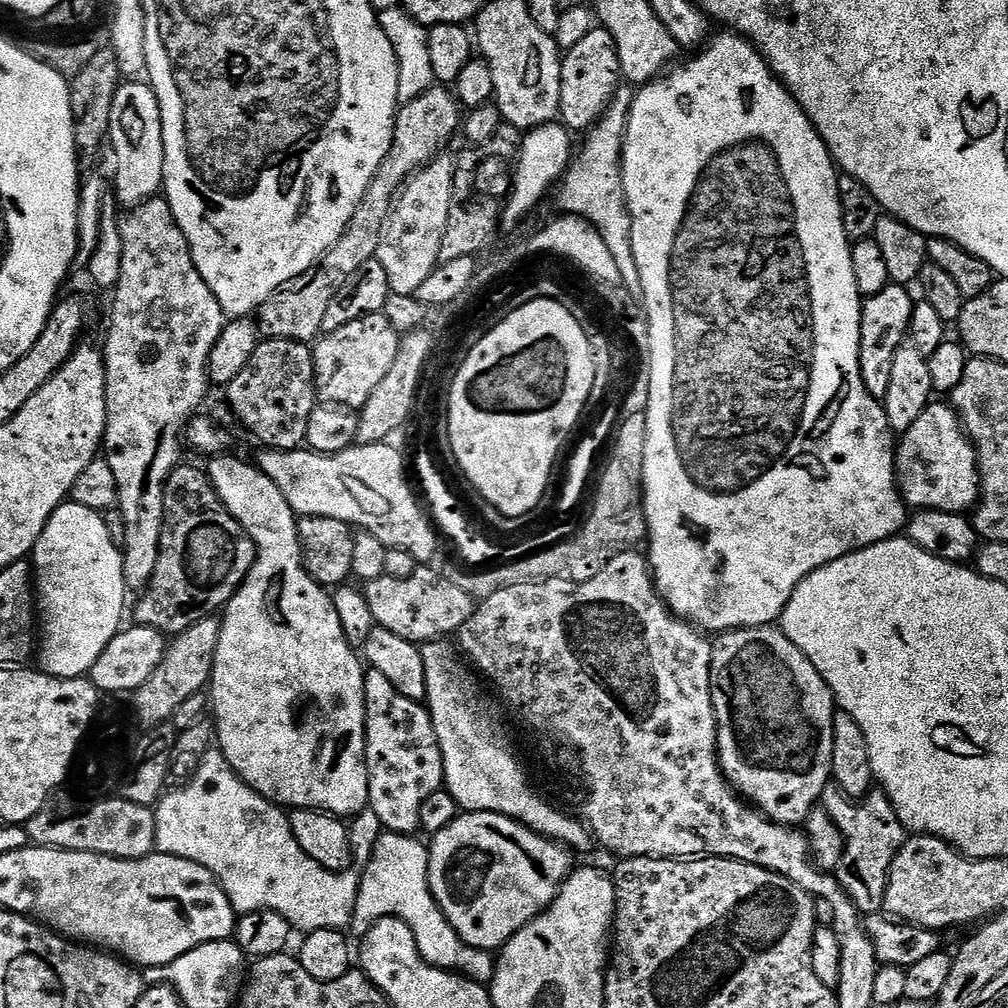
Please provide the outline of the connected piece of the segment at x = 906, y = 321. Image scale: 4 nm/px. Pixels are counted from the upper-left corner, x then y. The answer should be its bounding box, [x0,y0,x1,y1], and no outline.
[860,282,914,402]

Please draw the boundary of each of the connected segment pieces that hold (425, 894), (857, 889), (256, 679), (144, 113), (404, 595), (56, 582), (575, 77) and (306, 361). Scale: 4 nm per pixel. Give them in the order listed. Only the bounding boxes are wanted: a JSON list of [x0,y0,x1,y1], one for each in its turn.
[[351,830,496,985],[819,782,906,914],[206,454,368,818],[110,82,164,210],[363,566,474,646],[30,502,126,680],[560,26,622,133],[226,339,316,451]]

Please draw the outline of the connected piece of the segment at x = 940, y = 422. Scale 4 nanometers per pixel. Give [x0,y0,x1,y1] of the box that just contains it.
[895,403,980,514]

